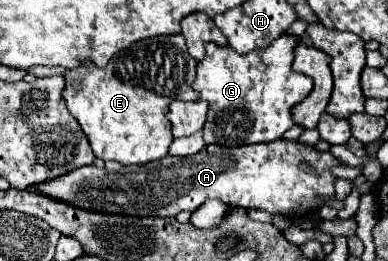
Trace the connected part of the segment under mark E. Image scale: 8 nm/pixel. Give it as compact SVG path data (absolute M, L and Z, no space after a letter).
M160 35L132 43L128 49L116 53L106 67L96 67L94 63L82 63L78 69L68 69L64 73L66 87L62 91L64 101L72 117L80 123L86 133L92 151L100 159L116 159L122 165L142 165L168 155L172 143L170 121L166 119L172 101L196 101L198 93L192 89L196 75L196 59L188 55L186 41L182 35Z

